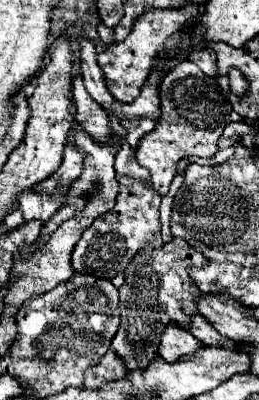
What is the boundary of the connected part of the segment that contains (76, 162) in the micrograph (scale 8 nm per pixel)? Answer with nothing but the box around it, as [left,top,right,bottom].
[32,137,84,193]

